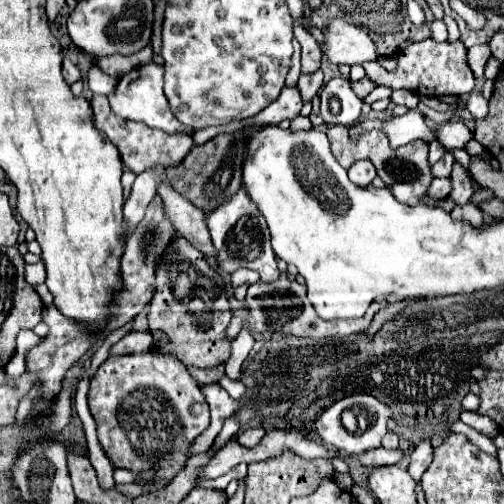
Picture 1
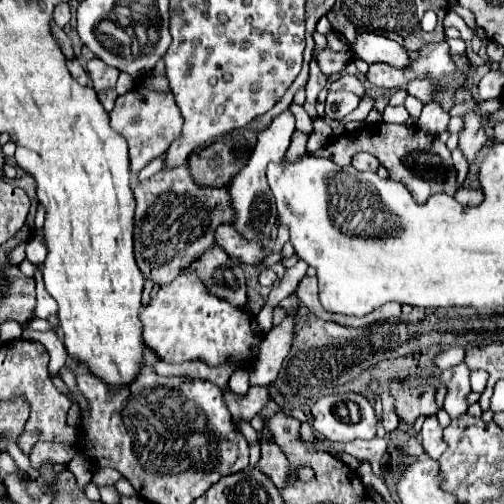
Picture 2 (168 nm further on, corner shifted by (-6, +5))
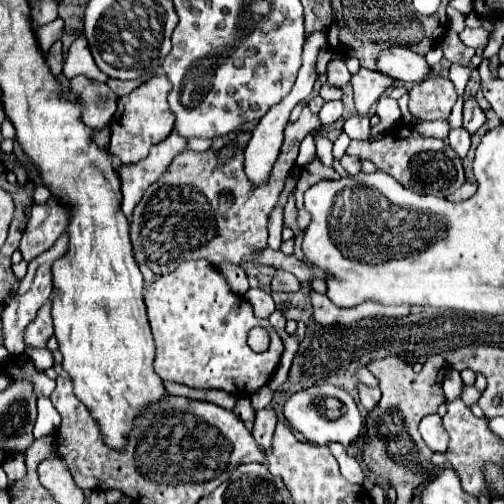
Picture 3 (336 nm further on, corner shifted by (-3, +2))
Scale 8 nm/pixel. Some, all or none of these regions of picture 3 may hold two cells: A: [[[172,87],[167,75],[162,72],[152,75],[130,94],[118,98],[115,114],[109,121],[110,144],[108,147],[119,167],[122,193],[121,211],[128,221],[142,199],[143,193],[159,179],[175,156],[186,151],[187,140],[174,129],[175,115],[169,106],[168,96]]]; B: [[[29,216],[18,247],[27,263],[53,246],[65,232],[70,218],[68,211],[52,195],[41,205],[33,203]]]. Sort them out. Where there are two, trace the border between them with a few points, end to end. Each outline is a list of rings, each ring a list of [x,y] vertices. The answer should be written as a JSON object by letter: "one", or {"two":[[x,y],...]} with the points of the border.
{"A":{"two":[[174,129],[154,145],[142,159],[135,163],[118,164]]},"B":"one"}

